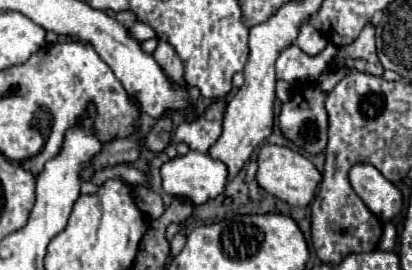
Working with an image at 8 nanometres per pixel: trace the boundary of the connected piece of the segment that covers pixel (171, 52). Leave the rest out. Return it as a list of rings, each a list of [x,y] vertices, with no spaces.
[[[158,40],[158,48],[156,52],[152,54],[156,58],[156,62],[164,68],[166,76],[176,82],[176,84],[182,84],[184,82],[184,70],[182,70],[182,60],[180,56],[176,54],[176,50],[172,48],[172,44],[168,44],[166,40]]]

